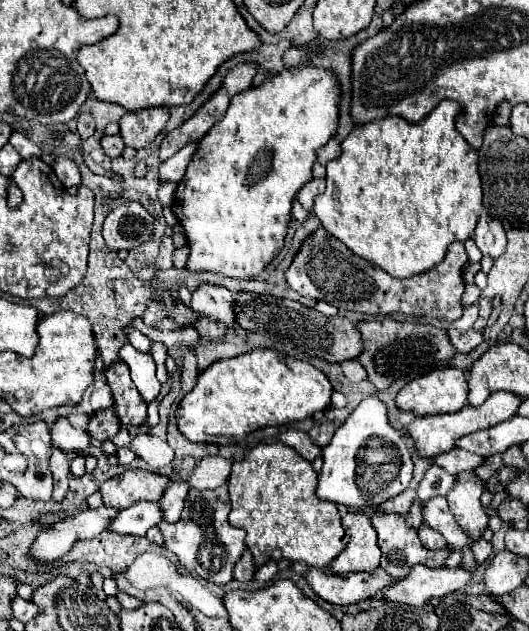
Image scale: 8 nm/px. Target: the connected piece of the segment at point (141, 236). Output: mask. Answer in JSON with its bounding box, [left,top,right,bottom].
[102,202,154,250]

